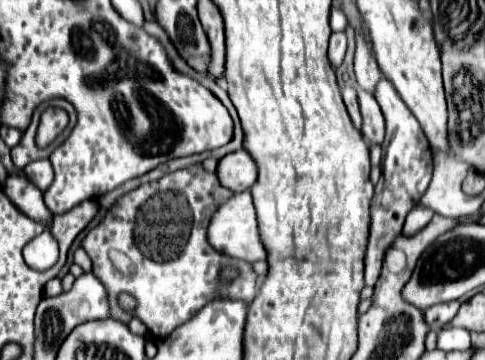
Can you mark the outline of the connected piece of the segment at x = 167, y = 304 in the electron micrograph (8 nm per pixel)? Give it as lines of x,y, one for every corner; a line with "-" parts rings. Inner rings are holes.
195,163
191,167
167,173
165,177
161,177
155,183
141,185
139,189
127,193
107,211
105,219
87,233
87,237
83,239
83,249
89,253
89,257
93,261
93,273
107,287
113,319
127,323
131,317
137,317
155,337
167,337
175,327
179,327
179,323
185,323
195,311
199,311
205,303
209,303
217,293
231,297
231,299
253,301
253,297
257,295
257,291
255,291
257,275
253,271
253,265
215,251
207,241
207,227
211,221
211,215
219,207
219,203
217,203
219,195
227,195
227,199
229,199
229,197
233,197
233,191
223,187
215,173
205,171
203,163
-
223,265
233,265
241,271
241,275
239,275
239,279
235,279
235,283
219,285
217,275
-
121,293
129,293
137,301
137,307
133,311
121,309
121,305
117,301

